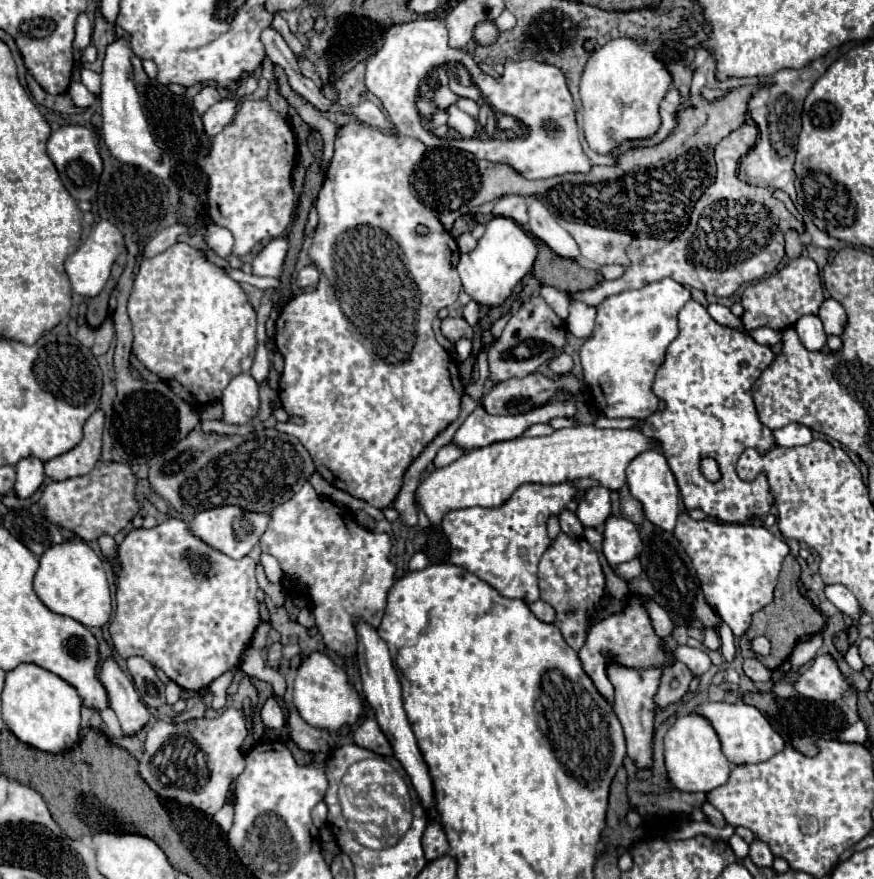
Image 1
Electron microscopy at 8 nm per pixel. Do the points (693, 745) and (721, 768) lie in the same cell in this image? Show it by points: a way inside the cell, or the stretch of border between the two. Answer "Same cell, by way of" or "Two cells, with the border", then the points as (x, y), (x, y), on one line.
Same cell, by way of (713, 770)

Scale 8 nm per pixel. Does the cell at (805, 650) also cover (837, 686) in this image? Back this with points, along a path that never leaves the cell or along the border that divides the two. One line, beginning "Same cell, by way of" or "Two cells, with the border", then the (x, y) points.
Two cells, with the border (797, 673), (799, 670), (801, 670), (801, 668), (803, 668), (803, 666), (807, 666), (807, 664), (810, 664), (816, 657)

